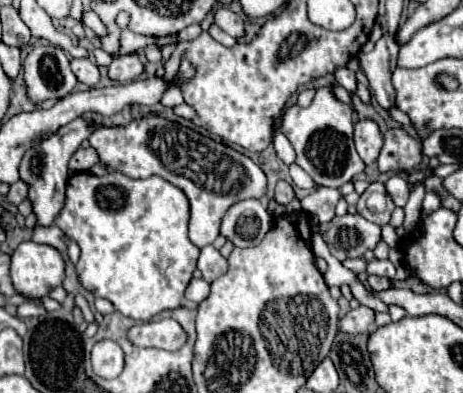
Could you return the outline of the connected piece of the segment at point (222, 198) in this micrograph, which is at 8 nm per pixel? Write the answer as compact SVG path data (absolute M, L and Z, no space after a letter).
M151 116L127 126L103 126L91 134L91 146L99 152L99 160L117 172L131 178L161 176L183 190L191 206L189 240L197 248L219 236L219 224L229 206L249 198L261 200L267 194L267 176L251 158L167 118Z

